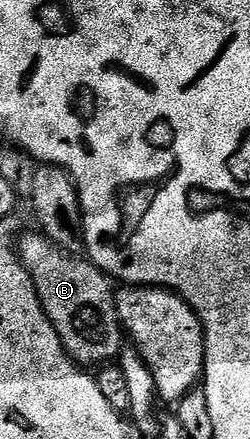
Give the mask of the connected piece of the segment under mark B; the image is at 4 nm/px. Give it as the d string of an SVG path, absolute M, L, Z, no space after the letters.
M41 232L33 233L23 233L17 239L16 249L30 273L52 328L56 328L56 336L60 336L62 346L79 367L101 368L113 363L122 352L124 331L116 312L116 290L111 279L85 257L60 249Z

